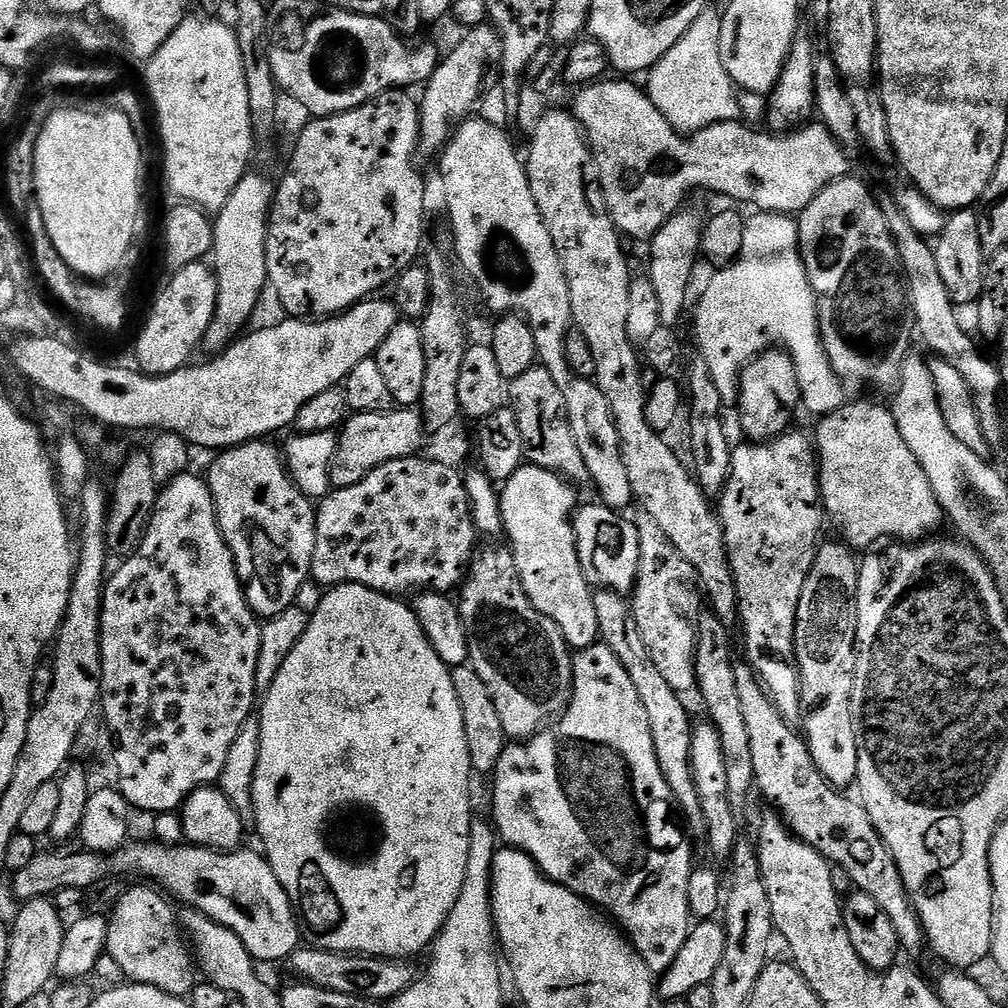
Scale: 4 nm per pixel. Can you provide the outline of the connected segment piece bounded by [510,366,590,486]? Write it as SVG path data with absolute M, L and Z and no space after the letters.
M537 366L511 380L510 407L512 413L516 415L518 430L522 434L524 460L527 463L557 472L576 486L589 483L590 470L586 470L586 462L578 451L578 442L574 442L574 430L570 430L566 398L562 398L562 390L558 390L550 370Z

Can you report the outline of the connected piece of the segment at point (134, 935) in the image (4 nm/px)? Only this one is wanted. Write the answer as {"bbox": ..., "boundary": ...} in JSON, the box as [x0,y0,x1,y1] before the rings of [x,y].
{"bbox":[107,887,198,998],"boundary":[[[144,887],[148,888],[132,888],[129,892],[122,893],[120,901],[112,908],[112,916],[109,915],[107,917],[107,955],[112,956],[114,962],[118,962],[118,966],[122,966],[125,977],[131,983],[145,984],[151,988],[162,990],[171,996],[187,998],[192,994],[192,987],[198,983],[198,968],[194,963],[194,956],[190,951],[189,941],[182,935],[182,924],[178,919],[178,912],[175,912],[167,904],[169,901],[155,887]]]}

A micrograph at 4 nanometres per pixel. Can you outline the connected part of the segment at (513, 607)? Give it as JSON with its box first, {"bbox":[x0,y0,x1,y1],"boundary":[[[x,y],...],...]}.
{"bbox":[458,542,573,742],"boundary":[[[500,542],[485,543],[488,545],[485,548],[483,545],[473,555],[464,583],[458,589],[458,607],[468,635],[468,659],[472,668],[478,670],[478,678],[486,682],[490,698],[494,698],[494,706],[498,709],[498,718],[502,722],[505,737],[523,742],[535,736],[567,708],[568,701],[572,698],[573,653],[564,640],[562,630],[558,630],[556,623],[546,618],[546,614],[539,612],[530,602],[520,581],[511,547],[496,543]]]}

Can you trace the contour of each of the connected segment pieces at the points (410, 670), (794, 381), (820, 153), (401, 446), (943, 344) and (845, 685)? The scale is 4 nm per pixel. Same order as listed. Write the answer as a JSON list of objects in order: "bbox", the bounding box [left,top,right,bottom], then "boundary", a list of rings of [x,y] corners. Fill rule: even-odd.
[{"bbox":[252,584,474,960],"boundary":[[[339,584],[337,588],[327,589],[323,595],[324,597],[321,598],[320,605],[314,610],[311,609],[308,625],[306,626],[306,634],[302,634],[302,638],[298,638],[298,646],[294,646],[294,650],[290,650],[290,655],[287,656],[286,662],[282,662],[282,670],[278,670],[278,675],[274,677],[274,686],[270,686],[270,690],[258,704],[260,749],[258,750],[258,766],[254,770],[254,786],[252,787],[252,805],[256,815],[254,832],[255,835],[260,835],[260,840],[264,843],[264,848],[262,847],[263,855],[267,856],[270,866],[278,878],[278,882],[282,882],[286,894],[292,900],[292,906],[296,910],[302,940],[305,945],[321,948],[322,950],[330,950],[331,952],[383,956],[385,960],[416,958],[416,955],[424,947],[427,949],[435,941],[436,937],[440,935],[450,910],[454,910],[454,902],[458,902],[458,894],[462,894],[462,882],[466,882],[466,866],[470,862],[470,830],[472,829],[474,819],[471,800],[474,773],[472,771],[472,763],[470,762],[470,750],[462,738],[444,740],[448,736],[448,731],[456,733],[461,731],[462,706],[458,706],[458,694],[454,694],[454,682],[452,681],[452,674],[448,665],[442,662],[442,658],[438,658],[434,646],[430,646],[428,635],[424,633],[422,626],[418,622],[415,612],[412,611],[407,603],[403,604],[403,599],[395,596],[386,596],[383,592],[375,592],[361,584]]]},{"bbox":[740,350,801,442],"boundary":[[[769,350],[757,356],[740,377],[740,424],[749,441],[763,442],[779,436],[789,427],[792,411],[801,403],[800,383],[796,377],[796,367],[791,356],[784,350]]]},{"bbox":[570,78,849,242],"boundary":[[[628,78],[616,79],[620,80],[605,79],[603,82],[581,87],[579,91],[577,91],[580,93],[577,94],[576,101],[570,105],[570,111],[572,115],[575,116],[576,121],[580,123],[581,129],[586,133],[586,139],[591,147],[593,156],[596,158],[596,166],[600,173],[600,189],[604,192],[604,201],[608,207],[610,218],[616,224],[617,232],[623,234],[625,237],[633,236],[636,240],[644,240],[644,242],[651,241],[652,237],[658,234],[658,230],[662,230],[662,226],[666,226],[666,222],[669,218],[681,211],[683,204],[680,203],[683,202],[684,195],[687,194],[688,188],[709,188],[710,191],[717,192],[720,196],[729,196],[730,199],[737,200],[740,204],[753,204],[756,210],[760,212],[799,214],[803,208],[810,206],[810,202],[814,202],[814,198],[818,198],[818,194],[822,194],[822,190],[826,190],[826,186],[830,186],[830,182],[843,180],[849,175],[849,153],[840,145],[839,140],[834,138],[834,134],[830,134],[830,130],[826,125],[822,123],[808,122],[803,126],[796,126],[791,130],[784,130],[777,134],[772,130],[767,130],[768,132],[755,132],[754,129],[747,128],[744,122],[731,120],[730,122],[718,122],[714,126],[706,126],[702,130],[693,132],[685,138],[681,133],[677,132],[675,128],[670,126],[670,122],[666,122],[666,118],[662,118],[662,110],[658,110],[658,106],[654,106],[654,102],[649,98],[647,91],[645,91],[641,85],[639,88],[638,85],[631,84],[631,82],[628,81],[631,79]]]},{"bbox":[332,408,426,488],"boundary":[[[400,408],[391,412],[352,412],[344,421],[338,432],[336,453],[332,459],[332,488],[354,486],[366,478],[378,466],[386,462],[401,460],[407,456],[417,455],[426,444],[426,425],[419,411],[410,408]]]},{"bbox":[875,190,1004,446],"boundary":[[[876,190],[875,198],[886,226],[890,226],[890,234],[898,246],[900,261],[904,267],[904,281],[908,284],[908,306],[914,317],[914,328],[924,339],[924,344],[935,355],[940,356],[950,366],[956,367],[962,378],[966,378],[966,386],[970,386],[970,394],[974,394],[974,407],[978,410],[978,424],[982,426],[982,434],[986,434],[986,442],[993,446],[1000,446],[1004,440],[1004,412],[1000,409],[999,392],[1002,391],[1000,383],[1000,369],[995,359],[987,360],[980,353],[978,345],[972,341],[973,333],[964,329],[960,321],[958,305],[950,298],[950,290],[946,290],[946,282],[942,282],[942,274],[938,271],[938,258],[935,247],[925,237],[910,226],[906,214],[902,214],[895,195],[890,191]]]},{"bbox":[796,542,860,790],"boundary":[[[843,542],[821,543],[816,549],[810,574],[802,586],[802,598],[796,615],[796,666],[800,669],[800,706],[802,735],[820,773],[841,790],[856,784],[858,774],[858,742],[852,721],[852,679],[856,673],[856,627],[858,626],[858,578],[860,564],[853,549]]]}]

